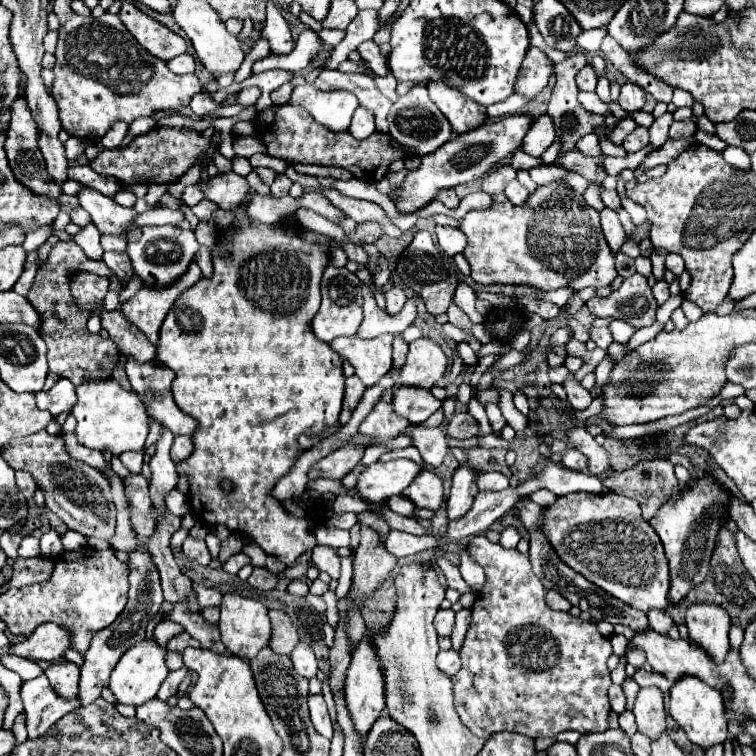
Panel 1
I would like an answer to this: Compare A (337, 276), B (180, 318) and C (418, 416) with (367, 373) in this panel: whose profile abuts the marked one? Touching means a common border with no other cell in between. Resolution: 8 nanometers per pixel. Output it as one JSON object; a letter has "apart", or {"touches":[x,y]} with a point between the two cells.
{"A":{"touches":[342,337]},"B":{"touches":[335,351]},"C":"apart"}

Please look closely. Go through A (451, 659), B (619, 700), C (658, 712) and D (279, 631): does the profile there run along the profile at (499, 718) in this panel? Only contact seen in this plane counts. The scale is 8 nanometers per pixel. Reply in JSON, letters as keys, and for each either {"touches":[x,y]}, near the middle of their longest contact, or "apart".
{"A":{"touches":[460,664]},"B":{"touches":[608,697]},"C":"apart","D":"apart"}

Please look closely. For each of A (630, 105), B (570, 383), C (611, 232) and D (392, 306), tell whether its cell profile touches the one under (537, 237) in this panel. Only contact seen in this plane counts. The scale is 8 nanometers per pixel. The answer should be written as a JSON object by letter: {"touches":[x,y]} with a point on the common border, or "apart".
{"A":"apart","B":"apart","C":{"touches":[604,235]},"D":"apart"}

